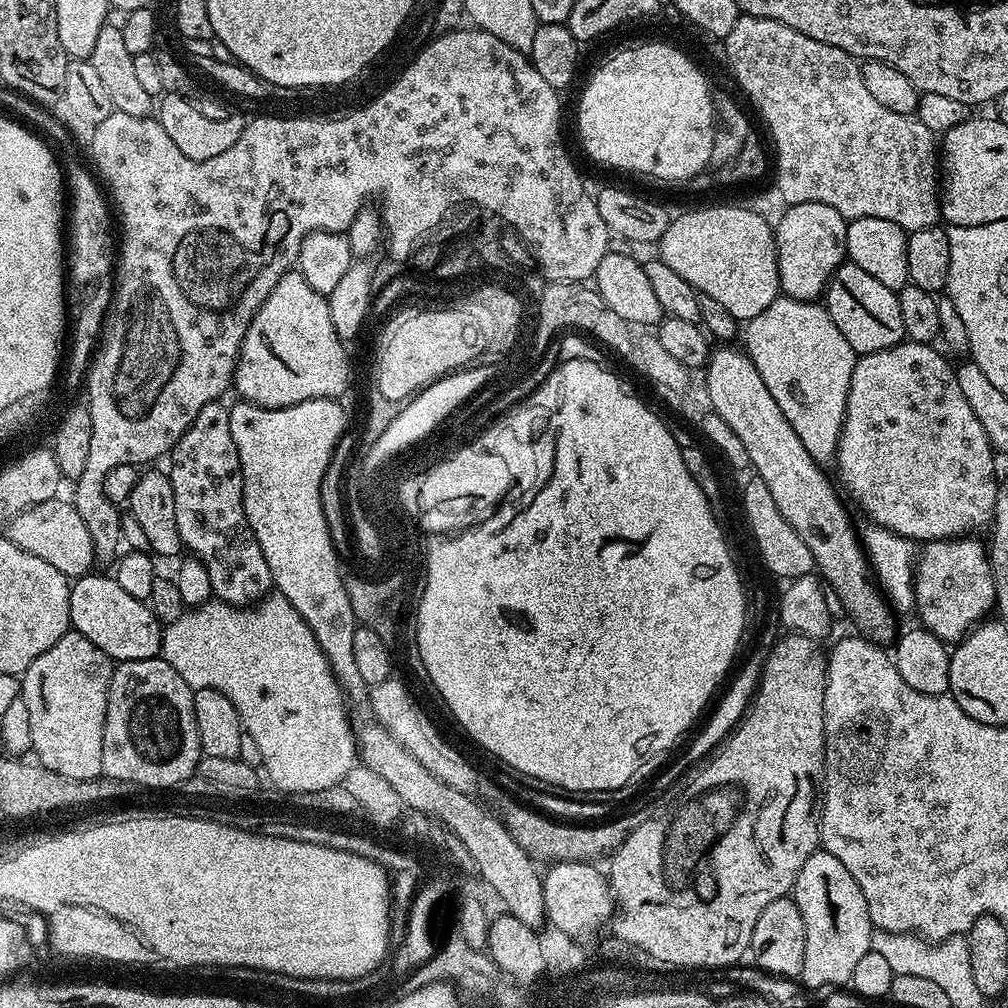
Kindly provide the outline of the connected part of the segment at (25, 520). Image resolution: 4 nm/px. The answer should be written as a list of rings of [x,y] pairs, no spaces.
[[[56,500],[44,501],[40,505],[32,505],[20,512],[6,524],[7,539],[14,542],[22,550],[42,558],[42,562],[50,562],[54,570],[63,576],[79,578],[89,571],[92,560],[97,559],[96,547],[90,538],[90,530],[86,530],[86,522],[78,518],[78,510],[72,504]]]

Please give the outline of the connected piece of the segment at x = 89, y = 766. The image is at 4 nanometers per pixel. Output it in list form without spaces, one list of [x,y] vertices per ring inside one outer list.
[[[69,630],[65,632],[62,638],[58,638],[58,642],[54,642],[54,646],[50,646],[50,650],[46,650],[41,656],[34,658],[32,665],[22,673],[20,695],[26,702],[27,713],[30,718],[31,751],[33,753],[36,752],[37,758],[35,757],[35,759],[40,766],[70,780],[89,780],[102,775],[102,734],[104,733],[104,723],[106,722],[106,702],[108,701],[113,667],[113,661],[108,659],[108,655],[105,652],[98,650],[98,646],[94,646],[94,642],[90,642],[81,632]]]

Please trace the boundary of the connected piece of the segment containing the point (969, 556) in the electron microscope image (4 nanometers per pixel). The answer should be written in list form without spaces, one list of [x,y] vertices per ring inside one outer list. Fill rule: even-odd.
[[[967,535],[951,540],[929,540],[919,549],[915,561],[914,604],[917,609],[920,607],[919,623],[945,642],[963,640],[996,606],[988,548],[985,541],[983,544],[976,539],[980,538]]]

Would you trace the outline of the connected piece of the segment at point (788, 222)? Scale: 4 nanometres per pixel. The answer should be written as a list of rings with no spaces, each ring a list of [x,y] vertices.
[[[822,202],[789,204],[783,210],[780,221],[774,224],[780,291],[795,300],[815,301],[825,295],[828,281],[845,263],[848,221],[834,210],[834,206]]]

